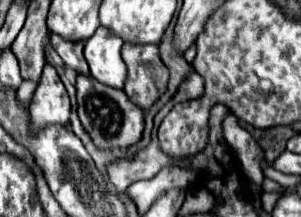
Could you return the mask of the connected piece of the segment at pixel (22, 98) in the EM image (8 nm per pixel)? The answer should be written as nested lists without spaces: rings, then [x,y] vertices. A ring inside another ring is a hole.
[[[24,81],[20,87],[18,87],[18,101],[28,107],[30,101],[32,101],[32,95],[34,95],[34,89],[36,89],[36,83],[28,83]]]

